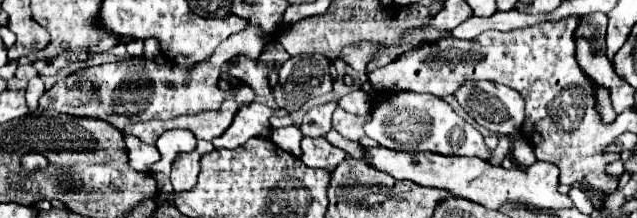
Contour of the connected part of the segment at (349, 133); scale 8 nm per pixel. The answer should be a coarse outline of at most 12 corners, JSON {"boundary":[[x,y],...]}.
{"boundary":[[336,108],[332,128],[352,142],[364,138],[372,114],[354,116]]}

